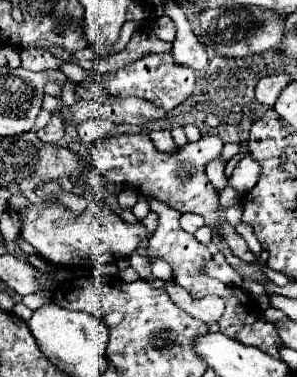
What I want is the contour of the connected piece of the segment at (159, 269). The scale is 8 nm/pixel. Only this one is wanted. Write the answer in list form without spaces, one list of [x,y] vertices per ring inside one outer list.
[[[151,258],[151,270],[153,270],[153,276],[163,280],[163,282],[173,282],[173,272],[169,270],[169,264],[167,262],[161,262],[161,260],[155,260]]]

